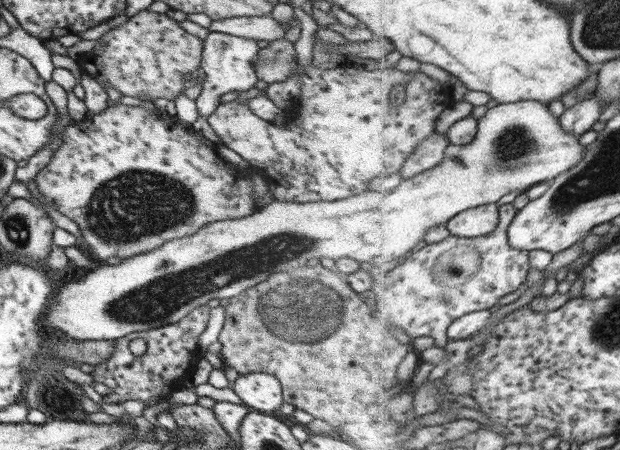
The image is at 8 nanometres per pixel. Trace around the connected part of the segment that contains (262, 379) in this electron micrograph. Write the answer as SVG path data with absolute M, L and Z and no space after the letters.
M263 371L241 374L230 387L250 410L275 414L284 402L280 381Z

